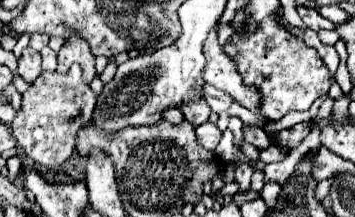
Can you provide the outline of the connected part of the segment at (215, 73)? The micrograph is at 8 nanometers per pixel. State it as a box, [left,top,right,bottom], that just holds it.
[204,31,260,113]

